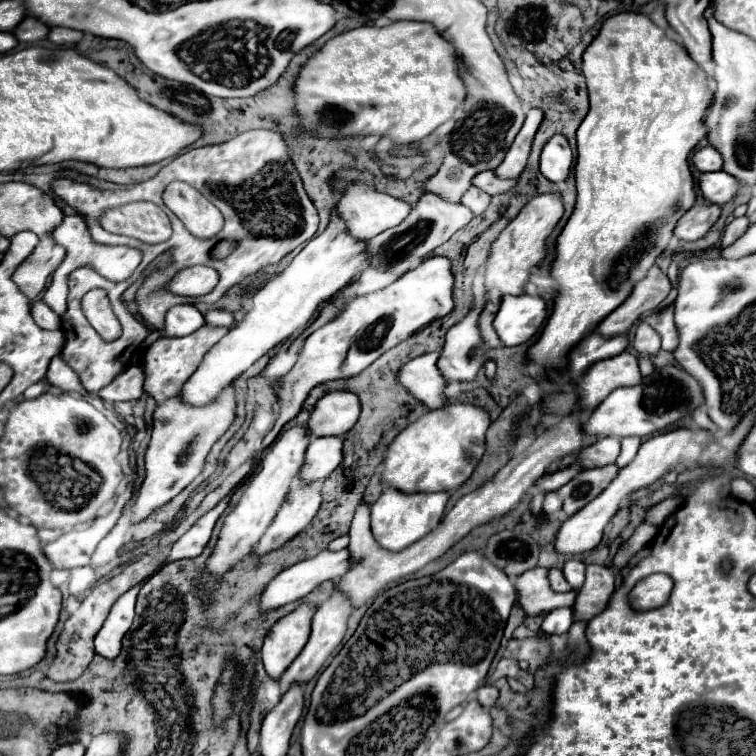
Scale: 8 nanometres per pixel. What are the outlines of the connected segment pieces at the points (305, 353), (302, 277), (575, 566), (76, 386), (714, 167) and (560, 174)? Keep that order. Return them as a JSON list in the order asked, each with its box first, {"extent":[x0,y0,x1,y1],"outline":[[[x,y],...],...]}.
[{"extent":[264,257,454,447],"outline":[[[430,257],[422,261],[422,265],[408,271],[392,285],[388,285],[386,289],[350,301],[334,321],[320,327],[306,339],[298,363],[290,369],[286,377],[282,377],[280,413],[274,429],[264,439],[264,447],[268,447],[276,439],[280,429],[300,413],[306,395],[316,385],[334,379],[350,379],[358,375],[388,349],[410,339],[414,333],[418,333],[432,321],[448,315],[454,309],[452,295],[454,295],[454,273],[450,259]]]},{"extent":[182,211,370,405],"outline":[[[334,211],[324,233],[316,235],[306,243],[306,247],[292,259],[292,263],[274,279],[270,279],[252,299],[252,305],[240,321],[240,325],[232,327],[210,353],[206,353],[202,365],[194,371],[194,375],[182,387],[184,401],[192,405],[206,405],[216,397],[226,385],[230,385],[236,377],[240,377],[254,361],[258,361],[264,353],[276,347],[280,341],[298,333],[308,325],[312,315],[342,291],[354,275],[370,263],[370,253],[366,245],[354,237],[350,237],[342,225],[334,223]]]},{"extent":[564,561,586,590],"outline":[[[566,561],[564,577],[573,590],[581,589],[585,581],[586,565],[582,561]]]},{"extent":[46,357,86,393],"outline":[[[56,357],[52,363],[50,363],[50,369],[48,369],[48,373],[46,373],[46,379],[52,383],[52,385],[56,385],[56,387],[60,387],[62,391],[76,391],[76,393],[86,393],[84,391],[84,387],[82,387],[82,383],[78,381],[78,375],[70,369],[70,365],[62,359],[62,357]]]},{"extent":[692,145,722,173],"outline":[[[710,145],[698,149],[692,157],[692,163],[700,173],[710,173],[710,171],[720,171],[722,169],[722,157]]]},{"extent":[540,135,572,183],"outline":[[[556,135],[542,149],[540,173],[550,181],[560,183],[570,175],[570,169],[572,169],[572,149],[564,135]]]}]

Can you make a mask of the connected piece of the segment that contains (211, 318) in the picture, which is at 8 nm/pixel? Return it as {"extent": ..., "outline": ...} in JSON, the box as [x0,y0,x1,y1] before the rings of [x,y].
{"extent":[206,311,234,327],"outline":[[[210,311],[206,315],[206,321],[208,325],[214,325],[214,327],[230,327],[234,323],[234,317],[232,313],[226,313],[226,311]]]}

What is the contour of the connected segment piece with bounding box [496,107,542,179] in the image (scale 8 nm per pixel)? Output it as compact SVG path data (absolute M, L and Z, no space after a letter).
M536 107L530 109L518 137L514 139L510 151L506 153L504 163L496 169L498 177L506 177L506 179L508 177L518 177L524 171L524 167L528 163L530 149L532 149L532 141L534 141L534 135L536 135L540 123L542 123L542 109L536 109Z

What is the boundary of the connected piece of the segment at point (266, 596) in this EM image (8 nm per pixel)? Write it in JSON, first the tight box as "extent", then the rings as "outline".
{"extent":[260,549,352,609],"outline":[[[340,549],[340,551],[322,551],[320,555],[300,561],[288,569],[284,569],[262,593],[260,599],[260,609],[276,609],[280,605],[286,605],[290,601],[298,601],[302,597],[306,597],[316,585],[320,585],[326,579],[340,579],[342,575],[346,575],[352,567],[352,557],[348,549]]]}

